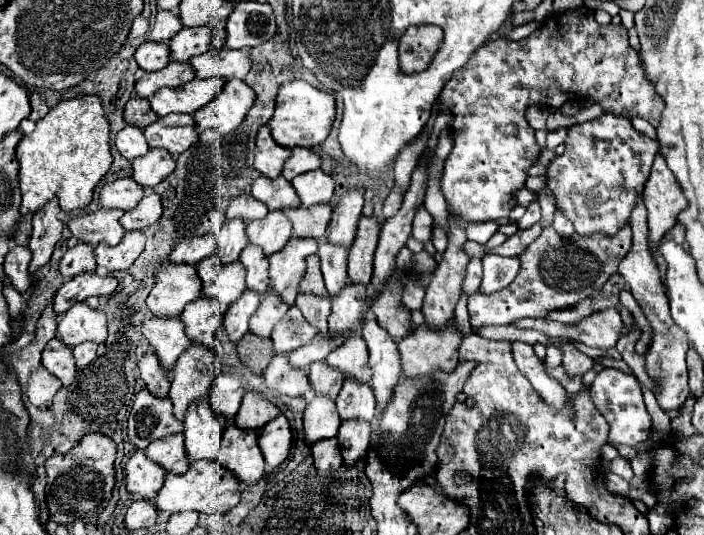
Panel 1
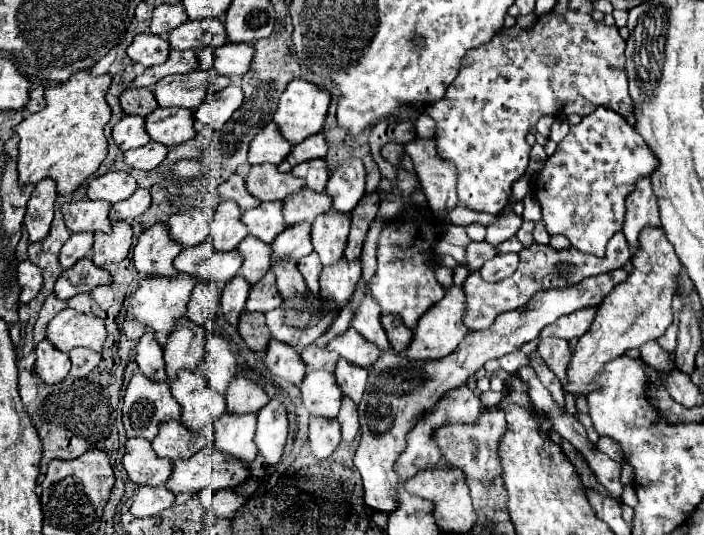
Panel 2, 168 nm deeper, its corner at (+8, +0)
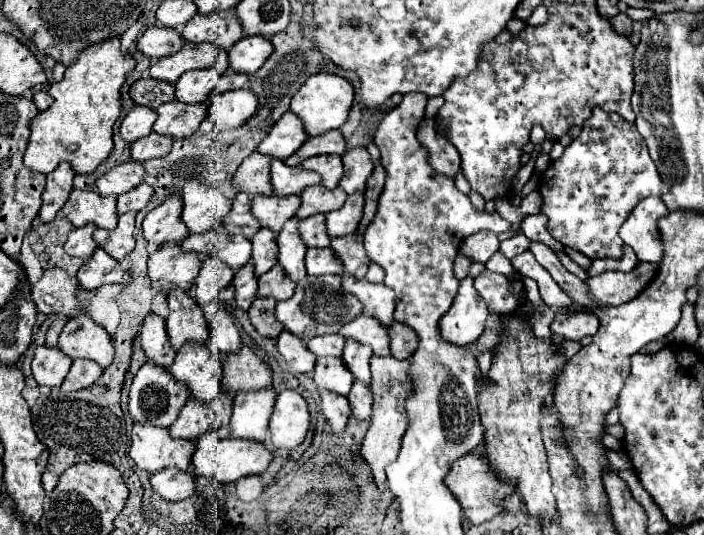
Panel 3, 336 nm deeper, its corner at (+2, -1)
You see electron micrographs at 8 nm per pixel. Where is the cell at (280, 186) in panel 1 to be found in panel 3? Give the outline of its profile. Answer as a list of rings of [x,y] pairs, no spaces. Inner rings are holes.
[[[275,159],[271,163],[271,179],[273,179],[273,191],[279,197],[301,193],[305,187],[319,185],[321,177],[315,171],[307,171],[301,165],[289,167],[283,161]]]

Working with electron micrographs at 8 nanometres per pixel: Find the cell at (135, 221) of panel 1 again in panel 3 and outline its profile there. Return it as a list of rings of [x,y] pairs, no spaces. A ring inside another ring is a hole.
[[[141,181],[135,189],[123,193],[117,199],[117,213],[121,215],[121,213],[127,213],[127,211],[141,211],[147,205],[151,195],[153,195],[153,189],[145,181]]]

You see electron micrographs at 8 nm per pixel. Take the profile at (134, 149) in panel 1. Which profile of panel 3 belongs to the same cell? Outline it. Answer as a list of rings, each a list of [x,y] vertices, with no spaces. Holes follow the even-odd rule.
[[[135,105],[127,115],[125,119],[121,121],[121,135],[125,141],[133,143],[145,135],[149,135],[153,129],[153,123],[157,119],[157,111],[151,111],[149,107],[141,107],[141,105]]]

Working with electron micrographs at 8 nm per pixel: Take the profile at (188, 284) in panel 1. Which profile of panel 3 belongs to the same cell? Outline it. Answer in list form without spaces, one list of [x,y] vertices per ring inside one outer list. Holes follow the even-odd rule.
[[[173,191],[159,207],[147,213],[143,219],[143,233],[149,241],[149,251],[157,249],[163,243],[181,243],[189,231],[181,221],[181,193]]]

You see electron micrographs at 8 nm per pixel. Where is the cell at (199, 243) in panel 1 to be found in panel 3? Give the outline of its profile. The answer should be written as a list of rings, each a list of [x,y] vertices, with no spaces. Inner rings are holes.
[[[197,179],[185,181],[183,189],[183,223],[191,233],[205,233],[217,227],[231,209],[231,201],[213,185]]]

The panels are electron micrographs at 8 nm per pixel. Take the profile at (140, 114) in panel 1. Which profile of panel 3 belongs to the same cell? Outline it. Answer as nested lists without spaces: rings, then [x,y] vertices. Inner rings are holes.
[[[143,77],[131,85],[129,95],[137,105],[147,105],[149,109],[157,109],[159,105],[175,99],[175,89],[171,83]]]

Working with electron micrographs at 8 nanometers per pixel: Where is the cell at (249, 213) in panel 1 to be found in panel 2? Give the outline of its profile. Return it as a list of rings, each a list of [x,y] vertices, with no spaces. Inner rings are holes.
[[[231,176],[227,182],[223,182],[219,186],[219,196],[221,200],[233,200],[239,204],[241,212],[249,210],[249,208],[257,208],[257,204],[261,204],[255,196],[251,196],[245,188],[245,180],[241,176]]]

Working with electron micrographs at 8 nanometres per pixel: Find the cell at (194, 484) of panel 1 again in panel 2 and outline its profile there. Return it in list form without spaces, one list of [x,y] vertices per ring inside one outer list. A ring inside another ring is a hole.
[[[213,444],[205,446],[201,452],[197,452],[195,456],[191,456],[189,460],[177,460],[173,464],[173,474],[171,478],[167,480],[167,488],[169,492],[173,494],[197,494],[197,492],[203,492],[203,490],[227,490],[227,488],[237,488],[239,484],[243,484],[245,480],[249,478],[249,468],[247,464],[235,460],[233,456],[229,454],[223,454],[219,452],[217,448],[213,448]]]

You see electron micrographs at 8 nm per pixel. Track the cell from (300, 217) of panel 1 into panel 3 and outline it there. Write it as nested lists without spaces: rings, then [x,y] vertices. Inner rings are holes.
[[[315,185],[315,187],[307,187],[303,193],[303,203],[301,203],[301,209],[297,211],[297,217],[299,219],[307,219],[315,213],[331,213],[335,209],[341,209],[345,199],[347,199],[347,193],[343,193],[343,189],[323,189],[323,185]]]

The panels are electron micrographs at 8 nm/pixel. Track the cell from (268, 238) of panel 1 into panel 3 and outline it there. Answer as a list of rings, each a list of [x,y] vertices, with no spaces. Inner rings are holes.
[[[291,195],[291,197],[253,197],[251,199],[253,205],[253,215],[259,219],[261,225],[271,227],[275,237],[279,235],[283,223],[287,219],[291,219],[295,215],[295,211],[301,205],[301,197],[299,195]]]

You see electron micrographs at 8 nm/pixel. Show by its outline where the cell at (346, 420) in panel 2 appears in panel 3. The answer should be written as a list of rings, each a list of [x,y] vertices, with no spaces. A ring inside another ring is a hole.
[[[355,381],[347,399],[351,401],[351,411],[361,417],[367,419],[371,415],[371,391],[369,385],[363,385],[363,381]]]

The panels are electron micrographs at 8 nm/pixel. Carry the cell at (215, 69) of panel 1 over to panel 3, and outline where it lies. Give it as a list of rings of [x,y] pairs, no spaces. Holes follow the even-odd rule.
[[[243,37],[228,51],[229,66],[238,73],[255,73],[267,57],[273,53],[273,45],[265,37]]]

